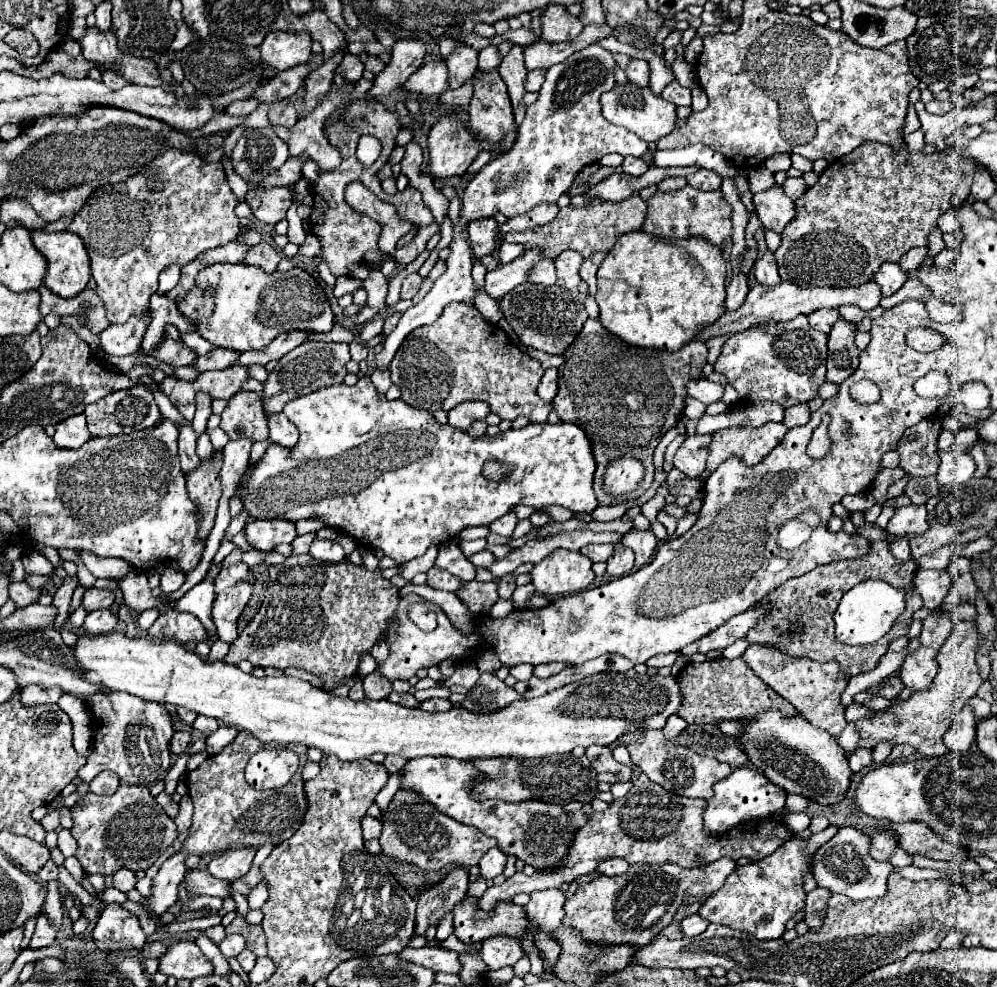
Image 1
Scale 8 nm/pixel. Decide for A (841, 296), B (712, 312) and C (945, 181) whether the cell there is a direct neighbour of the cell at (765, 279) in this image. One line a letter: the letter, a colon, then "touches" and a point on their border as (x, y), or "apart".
A: touches (769, 286)
B: apart
C: touches (777, 267)

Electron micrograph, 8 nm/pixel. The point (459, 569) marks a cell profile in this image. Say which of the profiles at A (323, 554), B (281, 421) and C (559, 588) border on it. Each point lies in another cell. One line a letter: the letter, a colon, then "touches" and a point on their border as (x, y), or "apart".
A: apart
B: apart
C: apart

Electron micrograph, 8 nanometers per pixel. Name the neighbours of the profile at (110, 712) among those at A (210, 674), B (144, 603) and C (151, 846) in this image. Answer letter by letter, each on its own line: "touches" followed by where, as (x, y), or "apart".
A: touches (139, 696)
B: apart
C: touches (136, 784)

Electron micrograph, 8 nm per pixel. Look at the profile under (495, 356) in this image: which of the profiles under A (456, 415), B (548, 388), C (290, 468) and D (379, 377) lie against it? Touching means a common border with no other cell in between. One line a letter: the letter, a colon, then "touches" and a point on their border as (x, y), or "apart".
A: touches (472, 400)
B: touches (537, 392)
C: touches (414, 405)
D: touches (390, 375)

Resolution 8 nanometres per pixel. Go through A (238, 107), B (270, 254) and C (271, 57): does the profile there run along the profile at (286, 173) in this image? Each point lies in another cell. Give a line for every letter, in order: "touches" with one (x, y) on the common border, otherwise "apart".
A: apart
B: apart
C: apart

